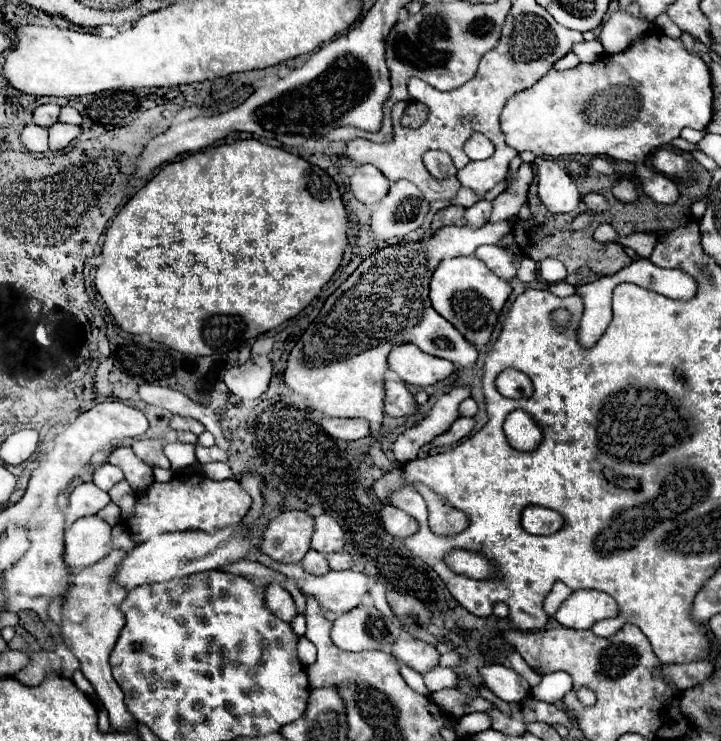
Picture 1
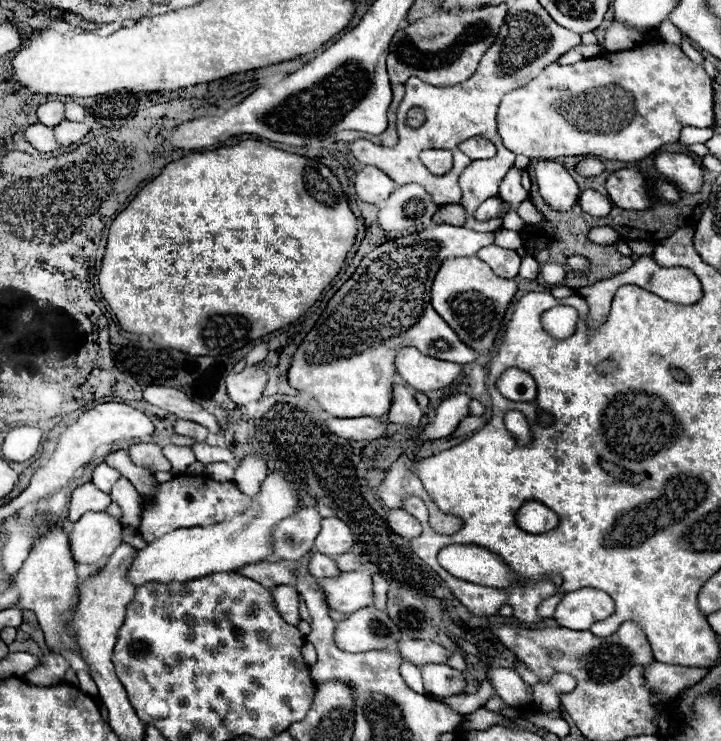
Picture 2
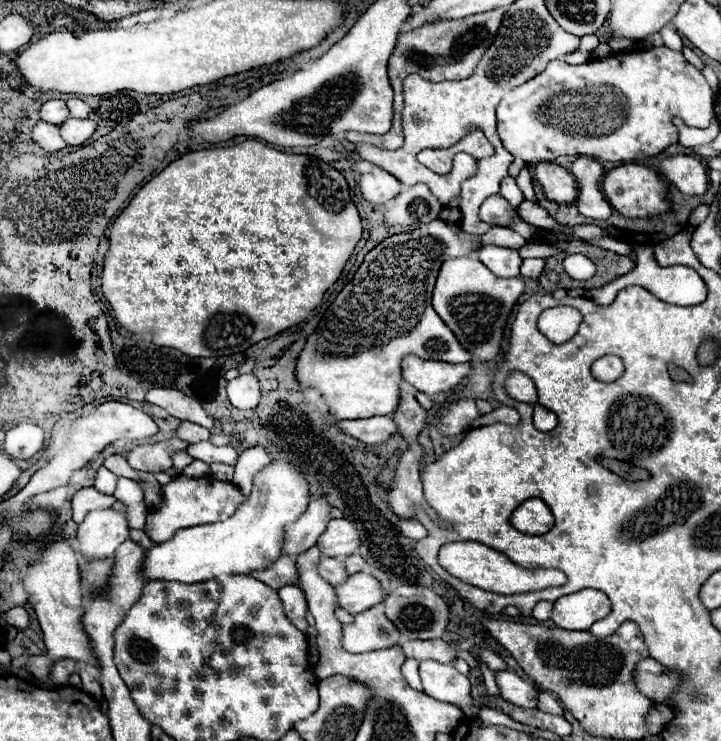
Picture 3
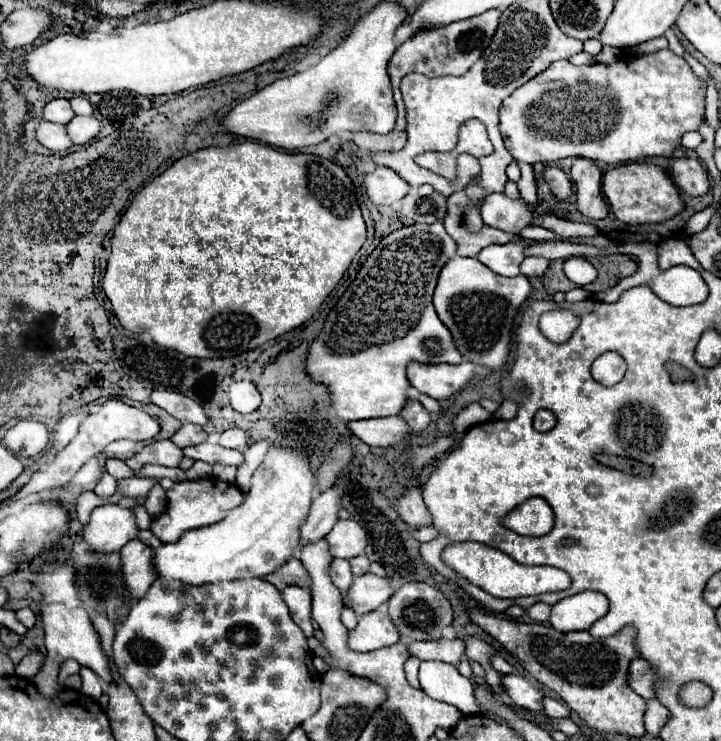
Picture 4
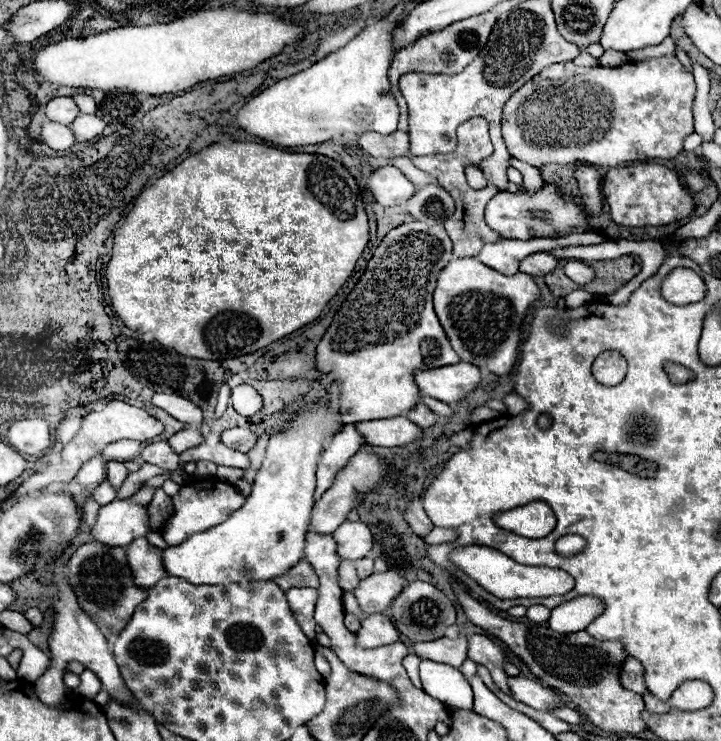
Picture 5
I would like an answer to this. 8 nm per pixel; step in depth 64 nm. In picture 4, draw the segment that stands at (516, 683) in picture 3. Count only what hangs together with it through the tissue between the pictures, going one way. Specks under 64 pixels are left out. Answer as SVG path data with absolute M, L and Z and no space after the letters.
M514 674L502 676L502 682L504 682L504 688L506 688L506 694L512 698L512 702L516 706L524 706L528 710L542 712L542 708L544 708L542 702L546 698L544 690L540 690L530 680L526 680L522 676L514 676Z

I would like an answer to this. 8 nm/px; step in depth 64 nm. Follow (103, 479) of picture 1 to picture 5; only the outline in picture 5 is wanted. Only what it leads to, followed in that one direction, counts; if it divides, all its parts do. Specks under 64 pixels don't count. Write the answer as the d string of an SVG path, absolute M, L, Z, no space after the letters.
M102 482L102 484L96 488L96 492L94 492L94 500L96 500L100 506L112 502L114 498L116 498L116 492L112 490L112 486L110 486L108 482Z

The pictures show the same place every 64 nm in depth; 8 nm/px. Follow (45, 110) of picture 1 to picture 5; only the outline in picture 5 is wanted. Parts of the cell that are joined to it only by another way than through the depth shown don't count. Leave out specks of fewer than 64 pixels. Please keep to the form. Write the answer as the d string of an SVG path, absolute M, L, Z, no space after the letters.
M62 96L62 98L54 98L48 102L46 106L46 116L48 120L56 120L60 124L72 124L72 120L80 114L78 106L74 104L74 100L70 96Z

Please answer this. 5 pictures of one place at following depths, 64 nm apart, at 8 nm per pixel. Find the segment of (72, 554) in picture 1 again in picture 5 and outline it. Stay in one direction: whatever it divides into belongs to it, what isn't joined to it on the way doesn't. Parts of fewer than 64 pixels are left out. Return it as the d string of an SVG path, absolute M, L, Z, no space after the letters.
M130 498L112 500L98 512L92 536L108 546L128 546L132 540L150 532L148 506L136 504Z

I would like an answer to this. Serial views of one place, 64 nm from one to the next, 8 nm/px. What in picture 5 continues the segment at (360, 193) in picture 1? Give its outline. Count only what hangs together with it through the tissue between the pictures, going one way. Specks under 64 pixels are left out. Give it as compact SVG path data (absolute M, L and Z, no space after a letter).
M394 166L376 170L368 178L368 188L382 206L402 206L416 194L412 180Z

